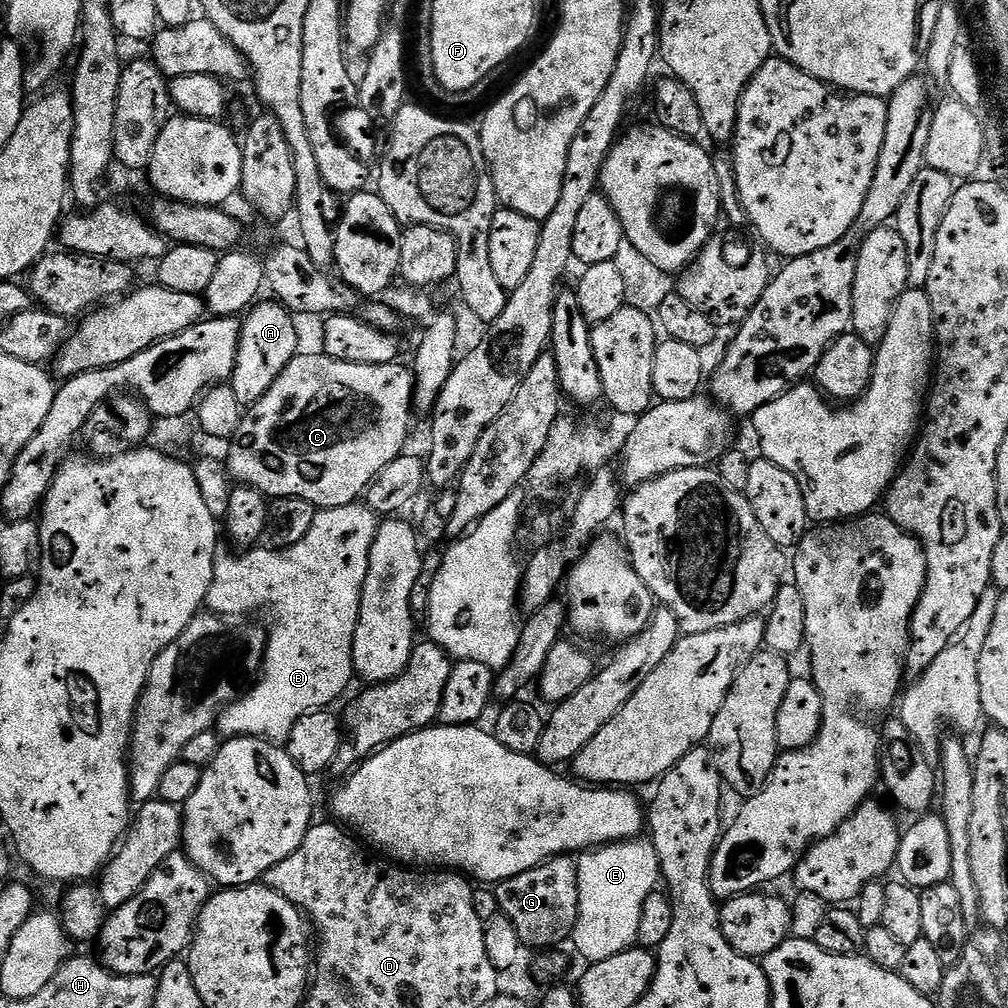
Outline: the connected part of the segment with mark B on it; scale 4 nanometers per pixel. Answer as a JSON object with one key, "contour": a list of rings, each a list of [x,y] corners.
{"contour":[[[364,502],[337,508],[321,508],[314,518],[314,526],[310,526],[310,534],[306,534],[306,538],[302,538],[302,542],[294,546],[257,546],[239,554],[232,551],[233,553],[228,552],[225,556],[224,553],[217,555],[214,562],[214,578],[210,582],[206,601],[207,611],[223,614],[228,618],[244,618],[247,617],[244,616],[247,612],[268,608],[269,614],[272,615],[262,675],[251,685],[247,694],[241,695],[220,713],[219,727],[225,733],[228,731],[229,737],[253,736],[259,740],[287,742],[290,730],[294,730],[301,718],[332,706],[347,690],[348,683],[354,680],[352,643],[360,617],[360,599],[370,562],[370,546],[380,526],[381,521],[377,513]]]}

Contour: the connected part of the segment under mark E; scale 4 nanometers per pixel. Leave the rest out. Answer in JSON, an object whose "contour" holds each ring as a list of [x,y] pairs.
{"contour":[[[633,838],[585,851],[579,857],[576,869],[580,905],[576,929],[572,931],[570,940],[576,943],[585,961],[597,964],[636,944],[642,902],[657,891],[662,880],[660,859],[651,839]]]}

